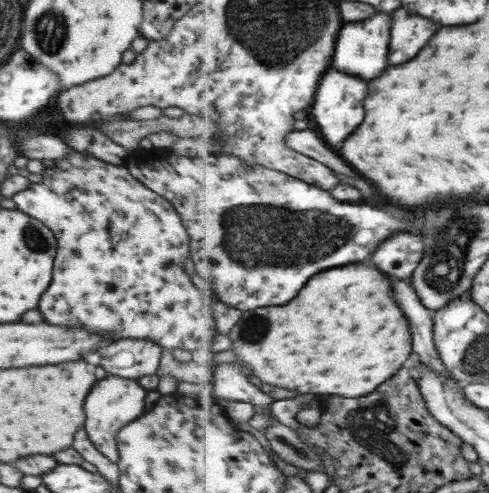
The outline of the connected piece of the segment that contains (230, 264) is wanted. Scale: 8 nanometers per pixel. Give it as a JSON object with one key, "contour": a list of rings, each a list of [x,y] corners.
{"contour":[[[153,146],[149,149],[143,149],[136,147],[130,152],[126,153],[123,161],[123,166],[127,168],[127,172],[136,178],[140,184],[143,184],[145,188],[156,192],[159,196],[162,196],[165,200],[171,203],[171,206],[175,209],[175,212],[179,215],[181,225],[185,229],[185,232],[189,237],[189,262],[193,266],[188,266],[191,275],[197,282],[201,282],[203,285],[210,284],[213,287],[219,300],[227,303],[233,308],[238,308],[245,312],[245,310],[255,310],[255,308],[261,308],[261,306],[277,306],[277,304],[287,304],[291,302],[299,290],[305,288],[305,284],[309,282],[309,278],[313,278],[315,274],[319,274],[321,270],[327,270],[327,268],[335,268],[335,266],[343,266],[343,264],[353,264],[353,262],[361,262],[361,260],[367,260],[375,250],[377,246],[397,234],[397,232],[405,232],[405,224],[395,218],[391,212],[385,212],[385,210],[379,210],[375,206],[367,206],[367,204],[353,204],[353,202],[335,200],[332,192],[327,189],[318,188],[316,185],[308,184],[307,181],[299,180],[297,177],[289,176],[283,172],[277,170],[265,168],[263,166],[253,166],[245,164],[245,161],[237,156],[215,154],[214,151],[206,149],[200,155],[196,157],[175,156],[167,149],[157,149]]]}

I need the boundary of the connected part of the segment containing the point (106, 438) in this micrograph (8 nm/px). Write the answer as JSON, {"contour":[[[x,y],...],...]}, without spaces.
{"contour":[[[109,375],[105,380],[99,380],[89,390],[89,396],[85,396],[85,432],[91,444],[112,463],[116,463],[118,459],[115,434],[122,426],[144,412],[143,398],[146,392],[137,380]]]}

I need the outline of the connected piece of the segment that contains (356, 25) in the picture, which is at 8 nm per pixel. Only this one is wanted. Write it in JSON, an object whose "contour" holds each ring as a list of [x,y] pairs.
{"contour":[[[377,13],[377,16],[369,17],[367,20],[350,22],[340,30],[333,68],[365,80],[379,78],[383,70],[389,66],[389,42],[391,42],[390,13]]]}

